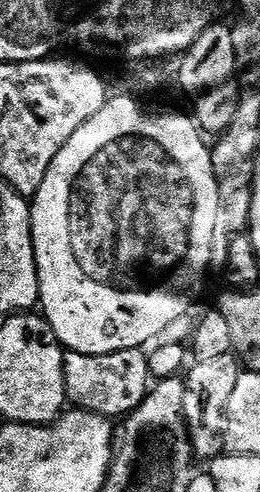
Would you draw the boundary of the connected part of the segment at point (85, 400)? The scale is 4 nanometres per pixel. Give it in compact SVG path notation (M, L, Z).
M129 348L112 354L80 354L67 351L62 361L66 398L75 409L107 418L125 418L142 405L152 384L150 362L142 348Z

